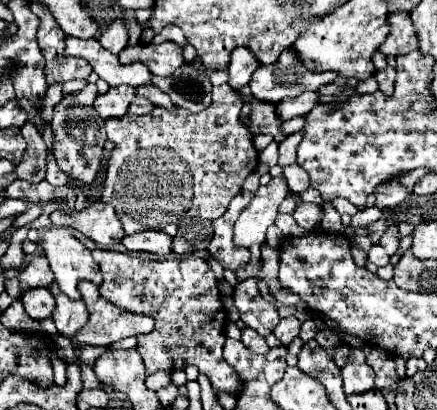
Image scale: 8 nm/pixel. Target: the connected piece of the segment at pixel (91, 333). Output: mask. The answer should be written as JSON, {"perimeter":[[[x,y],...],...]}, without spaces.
{"perimeter":[[[82,282],[82,300],[88,306],[90,320],[84,330],[72,340],[74,346],[108,346],[112,342],[124,340],[128,336],[148,334],[154,328],[154,318],[146,314],[136,314],[120,310],[108,300],[98,300],[98,286],[92,282]]]}

